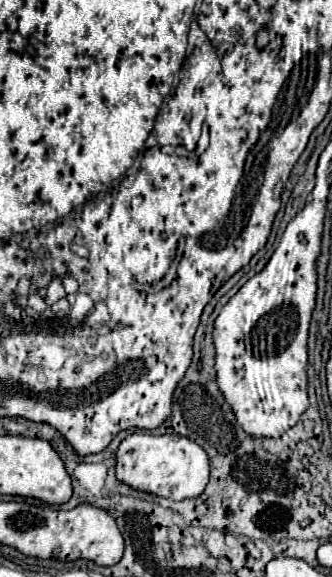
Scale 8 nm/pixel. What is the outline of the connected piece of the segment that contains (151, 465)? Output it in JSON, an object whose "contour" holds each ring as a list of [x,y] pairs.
{"contour":[[[129,434],[117,448],[115,454],[115,476],[119,482],[155,496],[169,500],[185,500],[199,496],[209,482],[209,460],[207,452],[193,440],[177,434],[151,436],[151,434]]]}

